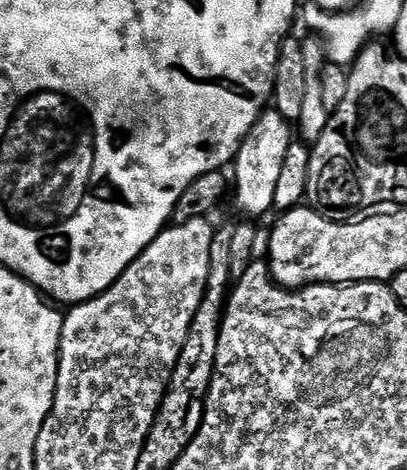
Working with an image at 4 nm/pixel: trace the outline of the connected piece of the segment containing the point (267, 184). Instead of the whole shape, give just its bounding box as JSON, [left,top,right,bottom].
[232,109,292,215]

